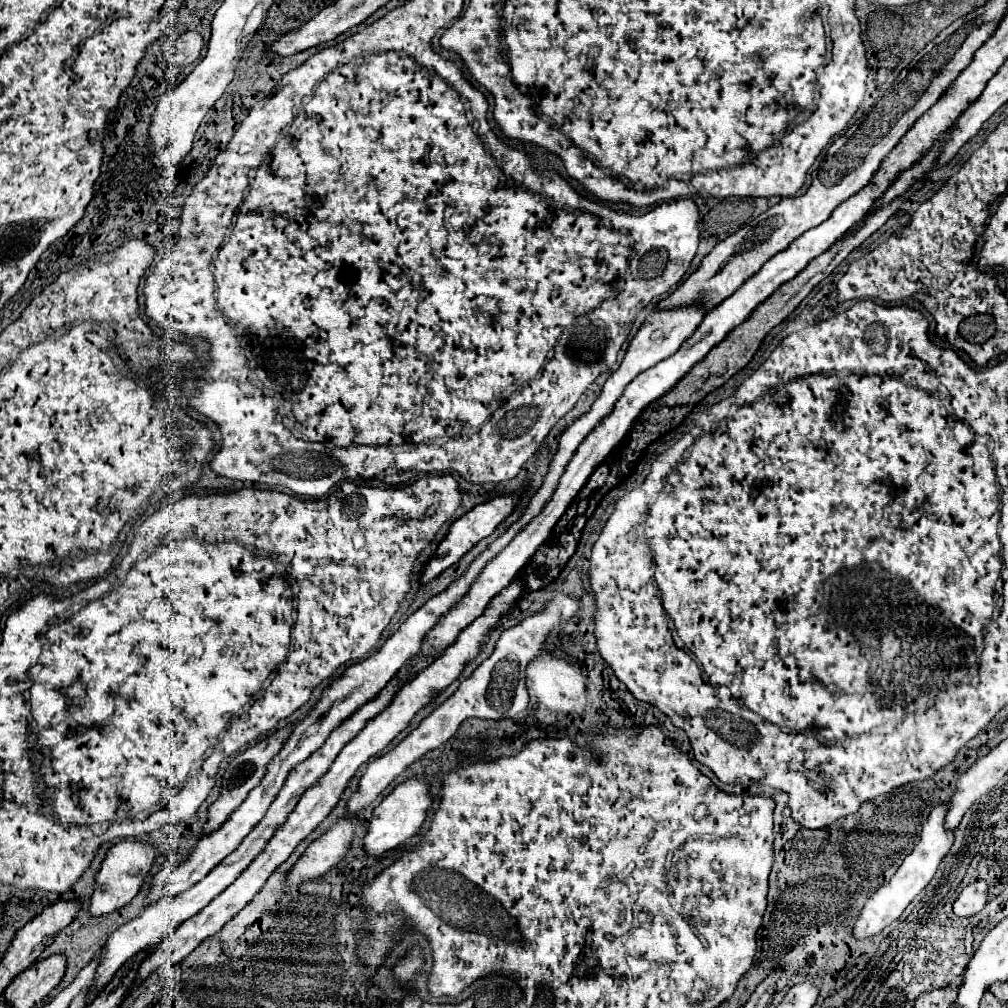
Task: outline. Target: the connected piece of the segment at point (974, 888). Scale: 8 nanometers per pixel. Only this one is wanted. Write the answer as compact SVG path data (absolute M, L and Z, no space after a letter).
M976 880L972 884L968 884L960 896L954 902L954 914L958 918L966 918L966 916L974 916L978 914L984 904L986 904L986 896L988 896L988 884L984 880Z

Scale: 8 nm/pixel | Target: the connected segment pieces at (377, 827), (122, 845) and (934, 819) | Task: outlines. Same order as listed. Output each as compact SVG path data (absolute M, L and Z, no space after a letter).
M414 778L414 780L406 780L406 782L398 784L396 790L392 794L388 794L372 810L372 818L368 822L366 836L362 838L364 854L366 856L380 856L380 854L404 844L410 836L414 836L420 830L430 804L432 804L432 798L430 798L428 778Z
M118 842L114 844L104 862L102 862L102 868L100 872L96 874L96 890L90 898L90 906L88 906L88 912L90 916L102 916L102 914L110 914L118 908L122 908L124 904L128 904L140 890L150 866L152 866L152 860L158 856L158 850L150 844L142 844L142 842Z
M940 804L936 806L932 812L930 812L930 818L928 822L924 824L922 828L922 834L920 834L920 842L916 844L916 848L904 858L902 866L896 870L896 874L884 884L880 886L870 898L868 902L864 904L860 916L856 918L854 926L852 926L852 936L854 938L870 938L870 936L876 936L880 934L888 924L892 924L902 912L904 908L922 892L922 888L932 880L932 876L936 874L936 868L940 864L940 860L948 854L952 842L954 842L954 832L946 832L944 828L944 816L946 816L946 804Z

